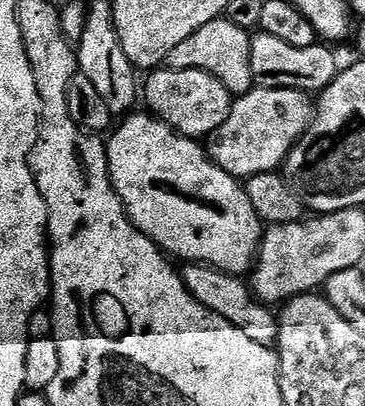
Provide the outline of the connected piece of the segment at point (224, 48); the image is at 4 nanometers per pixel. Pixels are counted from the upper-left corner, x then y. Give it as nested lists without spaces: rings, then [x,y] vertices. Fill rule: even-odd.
[[[222,16],[211,20],[211,24],[203,24],[199,32],[191,32],[187,40],[181,41],[172,50],[167,59],[170,70],[202,70],[229,90],[230,95],[240,96],[248,94],[254,89],[253,73],[251,72],[251,44],[250,31],[239,28],[228,17]]]

